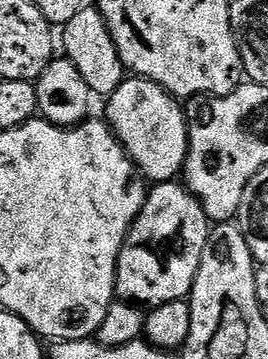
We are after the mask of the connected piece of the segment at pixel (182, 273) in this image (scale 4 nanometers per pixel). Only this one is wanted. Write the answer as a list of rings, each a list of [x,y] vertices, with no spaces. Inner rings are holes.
[[[176,181],[153,184],[120,252],[116,268],[117,298],[141,307],[185,300],[198,275],[209,228],[204,209],[183,184]]]

